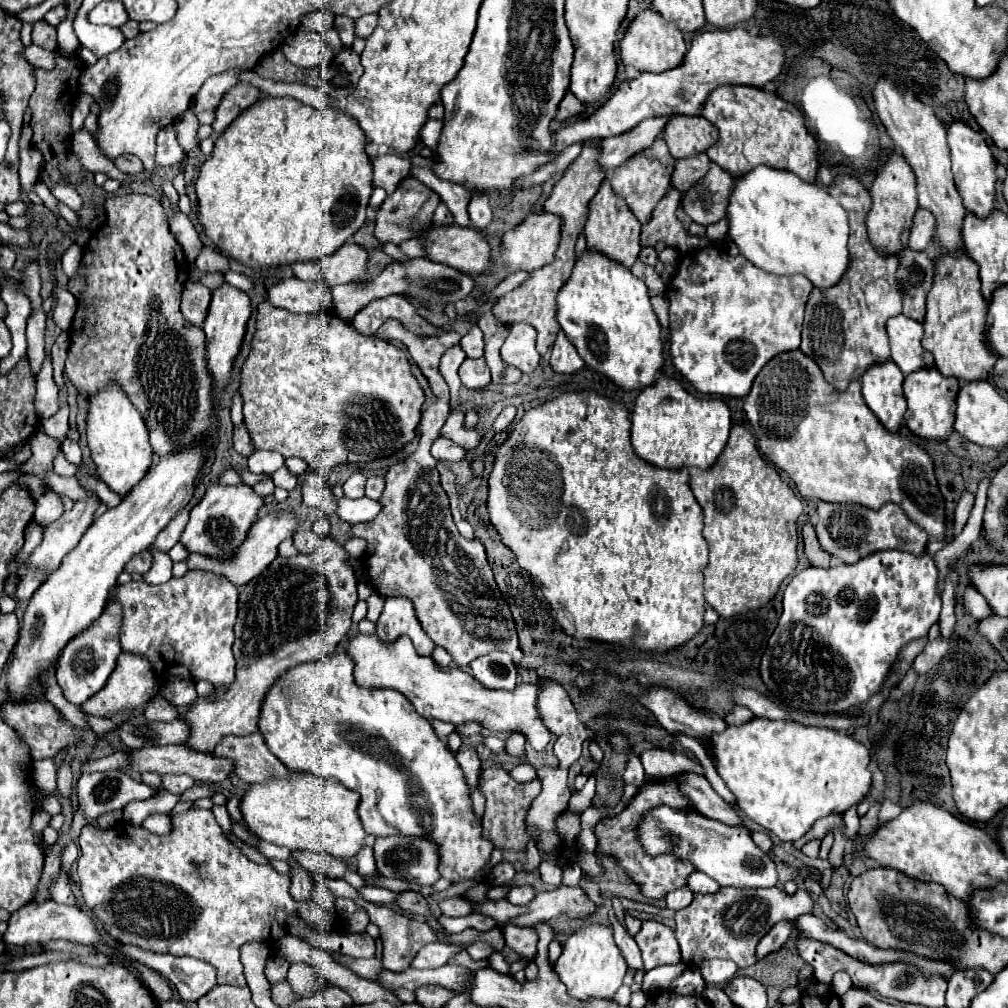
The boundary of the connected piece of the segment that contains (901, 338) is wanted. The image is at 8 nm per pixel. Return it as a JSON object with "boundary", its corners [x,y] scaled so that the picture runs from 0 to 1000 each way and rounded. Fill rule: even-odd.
{"boundary":[[[892,312],[880,319],[880,333],[884,341],[884,357],[894,365],[896,371],[926,363],[926,353],[914,343],[914,319],[902,317],[900,313]]]}

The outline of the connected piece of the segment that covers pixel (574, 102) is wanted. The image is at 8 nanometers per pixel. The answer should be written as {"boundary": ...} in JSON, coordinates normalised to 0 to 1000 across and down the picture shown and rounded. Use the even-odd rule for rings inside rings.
{"boundary":[[[563,91],[561,93],[561,97],[557,99],[557,103],[555,103],[555,111],[553,111],[553,119],[555,121],[561,121],[561,119],[564,119],[566,115],[572,115],[572,113],[576,113],[580,107],[578,107],[578,103],[566,93],[566,91]]]}

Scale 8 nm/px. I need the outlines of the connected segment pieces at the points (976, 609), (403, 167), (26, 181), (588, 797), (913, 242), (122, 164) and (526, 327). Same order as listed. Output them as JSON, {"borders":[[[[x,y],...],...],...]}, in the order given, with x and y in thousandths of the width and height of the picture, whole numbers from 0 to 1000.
{"borders":[[[[959,581],[959,585],[957,585],[957,603],[967,615],[985,611],[985,605],[981,605],[981,599],[977,599],[977,593],[963,581]]],[[[392,153],[366,155],[370,163],[370,185],[380,187],[384,192],[390,192],[397,181],[406,173],[408,161]]],[[[25,147],[19,151],[19,175],[21,175],[21,185],[25,187],[25,190],[29,192],[31,200],[37,204],[43,204],[43,198],[31,188],[33,181],[39,175],[41,169],[41,161],[43,161],[43,153],[35,147]]],[[[586,769],[584,776],[580,778],[580,782],[578,782],[576,786],[572,786],[572,788],[566,790],[566,794],[564,794],[564,804],[568,804],[568,806],[578,806],[578,804],[582,804],[582,802],[588,798],[590,786],[591,772],[589,769]]],[[[912,206],[906,218],[906,226],[904,226],[904,234],[902,234],[902,246],[904,248],[918,248],[928,234],[928,214],[918,208]]],[[[120,155],[114,159],[114,165],[124,173],[138,173],[142,171],[142,163],[136,155]]],[[[509,321],[497,347],[499,359],[513,363],[519,371],[527,371],[537,357],[535,349],[531,347],[531,335],[533,329],[527,321]]]]}

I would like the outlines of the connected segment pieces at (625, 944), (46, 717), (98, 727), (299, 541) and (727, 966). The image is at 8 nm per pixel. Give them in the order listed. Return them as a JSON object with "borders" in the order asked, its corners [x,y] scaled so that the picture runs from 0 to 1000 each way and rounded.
{"borders":[[[[608,905],[604,907],[604,913],[606,913],[606,917],[608,917],[608,931],[610,931],[610,935],[614,937],[616,946],[620,948],[622,960],[624,960],[624,962],[630,962],[630,964],[632,964],[632,962],[638,962],[636,944],[634,944],[630,933],[628,933],[628,931],[622,927],[622,923],[612,915],[612,911],[610,911]]],[[[33,694],[31,698],[7,698],[3,702],[7,718],[23,730],[23,734],[29,738],[31,742],[31,750],[33,754],[41,754],[41,752],[53,752],[57,746],[68,742],[68,740],[76,740],[80,736],[78,730],[78,722],[66,718],[66,714],[63,712],[61,706],[57,706],[57,702],[47,696],[47,694]]],[[[86,710],[86,712],[88,712],[88,718],[90,718],[90,724],[96,726],[98,730],[114,726],[114,722],[116,722],[116,718],[108,712],[94,712],[94,710]]],[[[299,524],[299,526],[295,526],[295,528],[291,530],[291,538],[293,538],[293,544],[295,544],[299,550],[307,550],[307,548],[311,548],[311,546],[316,542],[318,534],[316,534],[311,526]]],[[[697,952],[693,964],[703,978],[715,978],[729,968],[731,958],[723,952]]]]}

